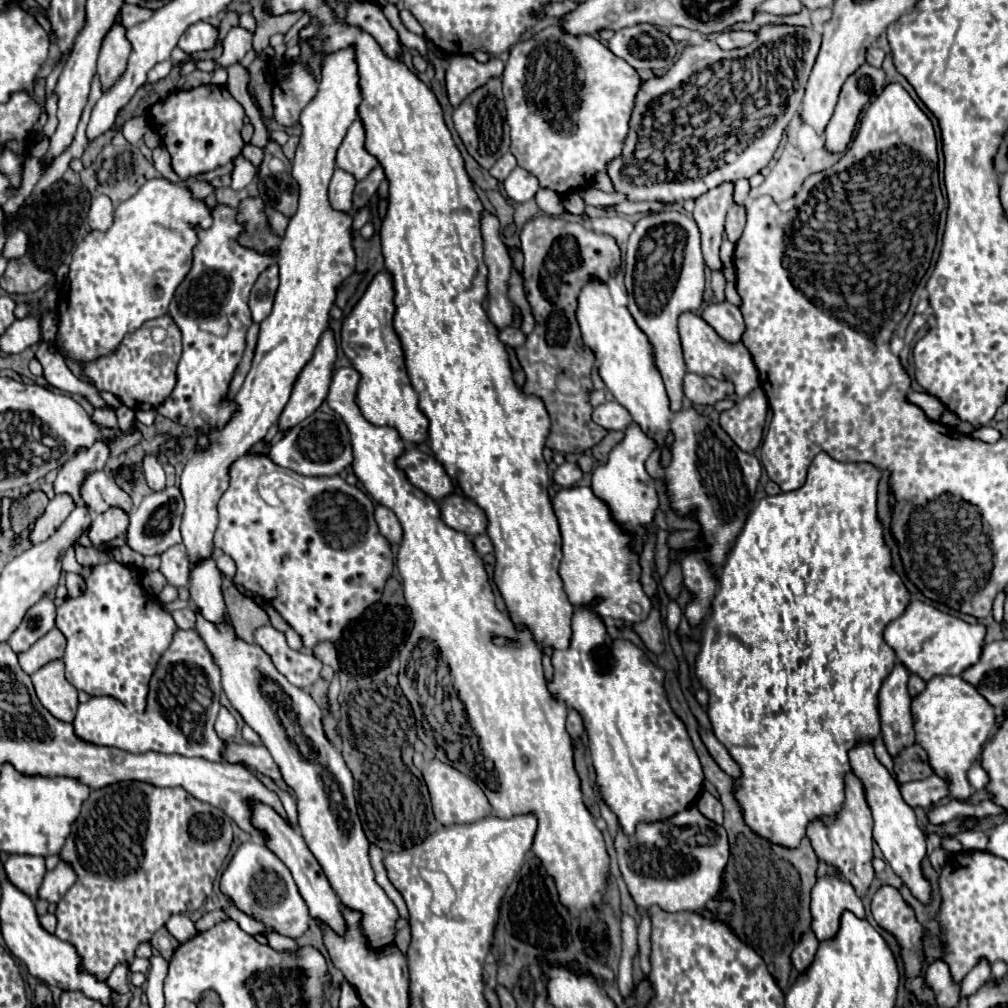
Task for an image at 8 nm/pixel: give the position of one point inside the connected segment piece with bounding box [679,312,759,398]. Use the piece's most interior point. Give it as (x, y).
(706, 354)

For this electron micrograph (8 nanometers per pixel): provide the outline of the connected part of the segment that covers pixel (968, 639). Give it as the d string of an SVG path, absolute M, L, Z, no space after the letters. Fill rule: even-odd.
M911 602L903 616L895 618L885 632L885 642L895 650L897 660L913 674L921 676L925 682L939 674L951 674L959 676L965 668L977 664L983 640L987 634L987 626L967 624L965 620L945 614L925 602Z

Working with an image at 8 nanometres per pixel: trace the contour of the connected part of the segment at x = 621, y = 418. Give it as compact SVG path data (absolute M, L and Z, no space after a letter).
M605 402L593 410L593 420L605 430L627 430L633 418L619 402Z

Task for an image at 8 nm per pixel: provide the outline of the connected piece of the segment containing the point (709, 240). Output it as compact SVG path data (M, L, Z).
M733 182L719 184L717 188L711 188L709 192L701 194L695 200L693 218L701 230L703 256L711 272L723 268L719 258L719 246L721 246L725 216L731 206L733 206Z

